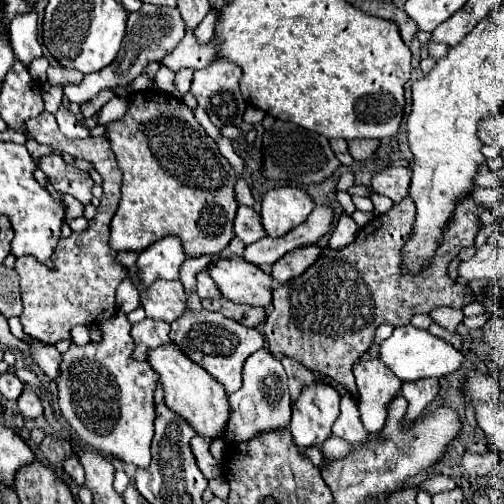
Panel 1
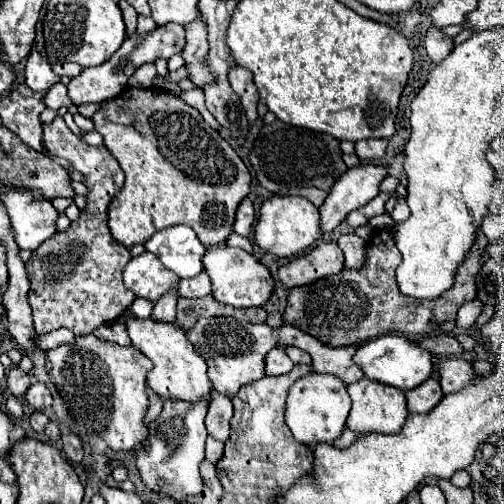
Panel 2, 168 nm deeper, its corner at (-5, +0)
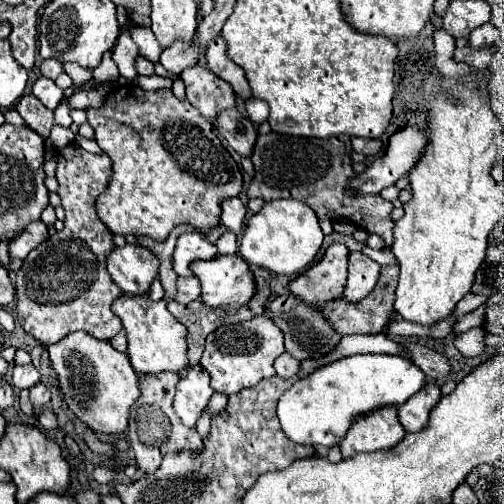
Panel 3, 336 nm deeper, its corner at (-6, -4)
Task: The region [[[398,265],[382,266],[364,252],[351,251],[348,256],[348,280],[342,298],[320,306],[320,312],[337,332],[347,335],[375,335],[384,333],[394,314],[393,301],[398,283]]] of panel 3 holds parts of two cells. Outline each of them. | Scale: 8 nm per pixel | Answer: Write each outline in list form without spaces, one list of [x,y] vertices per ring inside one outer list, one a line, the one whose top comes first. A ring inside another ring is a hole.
[[[351,251],[348,256],[348,280],[343,293],[349,304],[363,301],[377,285],[380,264],[367,257],[364,252]]]
[[[398,265],[392,267],[382,266],[379,280],[373,291],[369,293],[363,301],[356,304],[349,304],[344,297],[331,300],[320,306],[320,312],[327,319],[337,332],[347,335],[375,335],[384,333],[386,326],[389,325],[394,314],[393,301],[395,300],[395,289],[398,283],[399,268]]]

